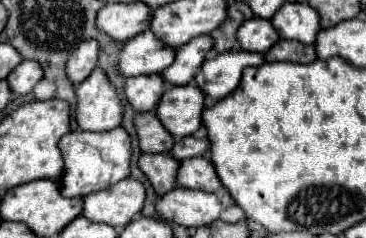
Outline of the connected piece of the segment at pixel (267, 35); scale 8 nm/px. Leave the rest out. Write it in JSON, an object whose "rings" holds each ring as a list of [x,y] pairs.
{"rings":[[[253,17],[241,25],[241,29],[237,31],[237,39],[245,51],[265,53],[267,49],[271,49],[279,41],[279,35],[273,29],[271,21],[261,19],[261,17]]]}

